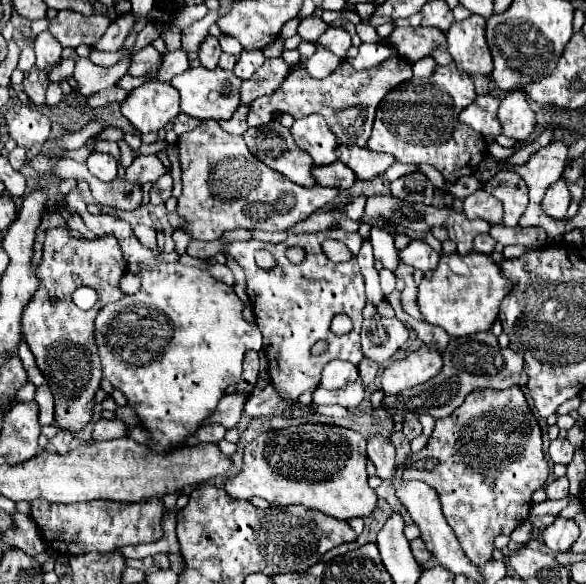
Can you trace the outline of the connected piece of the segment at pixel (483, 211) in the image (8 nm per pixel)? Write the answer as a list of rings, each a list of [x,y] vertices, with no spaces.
[[[476,190],[468,198],[464,198],[464,214],[470,220],[482,218],[490,224],[498,224],[502,222],[502,202],[484,190]]]

